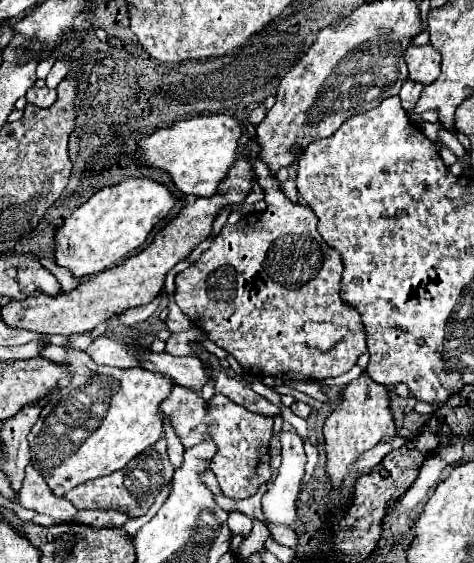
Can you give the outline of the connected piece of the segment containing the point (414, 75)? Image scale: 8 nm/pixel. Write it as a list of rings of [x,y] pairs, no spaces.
[[[410,46],[406,50],[408,80],[420,82],[424,86],[432,84],[440,74],[440,54],[432,46]]]

